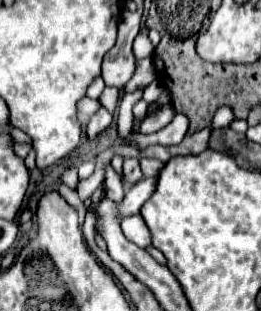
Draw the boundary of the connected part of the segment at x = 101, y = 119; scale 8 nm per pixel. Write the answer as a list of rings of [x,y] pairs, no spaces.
[[[102,107],[102,109],[90,119],[90,123],[88,123],[88,137],[90,137],[90,139],[98,137],[102,131],[106,131],[106,129],[110,127],[110,123],[112,123],[112,115]]]

